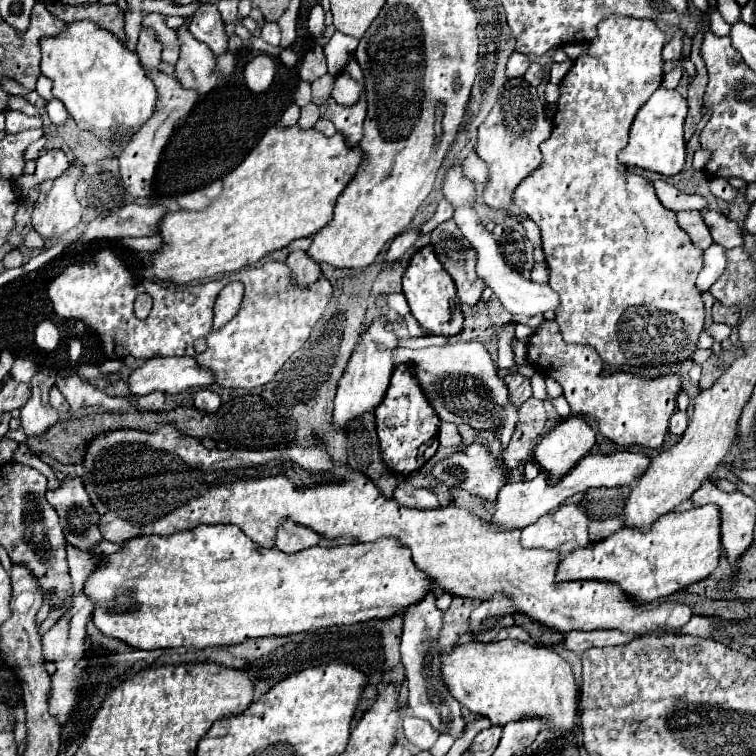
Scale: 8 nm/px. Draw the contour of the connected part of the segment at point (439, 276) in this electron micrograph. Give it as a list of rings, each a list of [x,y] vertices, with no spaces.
[[[425,247],[413,255],[413,259],[403,275],[403,293],[407,297],[411,315],[417,319],[417,323],[425,331],[425,335],[455,337],[461,333],[463,311],[461,311],[461,303],[457,301],[455,285],[453,285],[449,273],[443,269],[443,265],[437,261],[431,247]]]

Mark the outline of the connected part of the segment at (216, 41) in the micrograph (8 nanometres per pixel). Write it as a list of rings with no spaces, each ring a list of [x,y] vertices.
[[[203,3],[195,15],[191,17],[189,31],[199,41],[207,43],[215,55],[227,51],[227,35],[225,35],[225,23],[221,21],[221,15],[215,5]]]

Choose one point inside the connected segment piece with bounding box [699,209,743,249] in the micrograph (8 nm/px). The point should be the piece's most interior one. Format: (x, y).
(725, 232)

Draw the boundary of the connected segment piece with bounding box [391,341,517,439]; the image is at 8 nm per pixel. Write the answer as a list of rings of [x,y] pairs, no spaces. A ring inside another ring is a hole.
[[[479,341],[471,343],[449,343],[443,347],[427,347],[427,349],[403,349],[397,347],[393,357],[393,365],[409,363],[411,371],[423,389],[427,401],[435,409],[437,417],[443,421],[451,421],[455,425],[467,423],[475,429],[497,429],[505,423],[509,409],[509,439],[513,435],[517,423],[517,409],[509,403],[507,387],[503,379],[497,375],[497,369],[487,353],[485,345]]]

